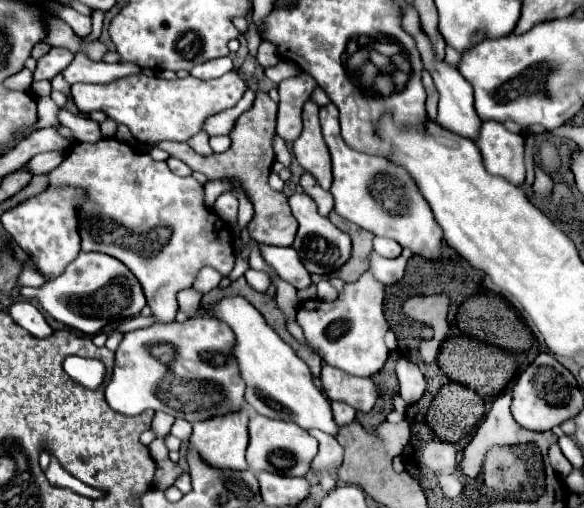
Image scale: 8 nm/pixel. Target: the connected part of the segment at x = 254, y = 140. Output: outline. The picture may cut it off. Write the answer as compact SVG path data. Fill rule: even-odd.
M258 92L254 106L236 120L236 126L230 132L230 138L232 138L230 150L226 150L222 154L200 156L186 142L158 142L156 148L166 150L170 156L182 160L192 170L198 170L198 172L206 174L208 180L228 180L230 184L236 182L254 206L254 218L248 224L250 238L260 242L260 244L292 246L296 230L298 230L298 222L290 212L288 198L284 196L284 192L276 192L268 184L270 168L274 164L272 138L276 134L276 114L278 114L278 104L268 94Z

